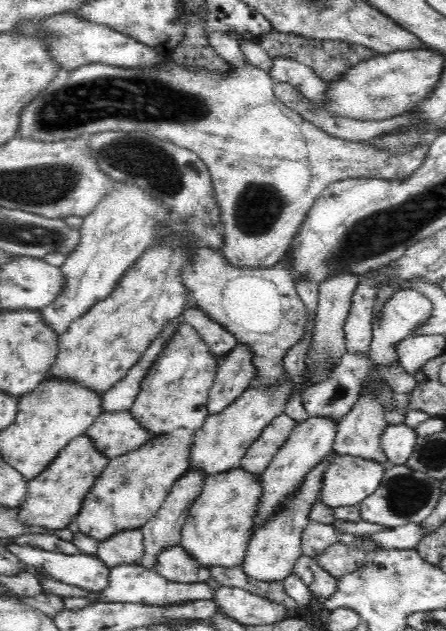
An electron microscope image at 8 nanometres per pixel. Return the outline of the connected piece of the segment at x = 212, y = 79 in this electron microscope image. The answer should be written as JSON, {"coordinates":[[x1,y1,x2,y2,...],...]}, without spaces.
{"coordinates":[[220,30,203,38,230,64,230,71,197,71,178,66,175,61,168,69,125,69,105,63,86,64,73,70,61,68,55,80,21,111,18,128,21,137,51,142,83,133,141,131,197,153,210,170,214,196,221,208,225,232,223,256,231,266,247,268,270,268,285,257,315,200,331,183,348,178,402,179,423,164,430,144,421,142,411,146,411,150,390,154,370,144,327,134,275,96,274,79,249,63,237,39]]}

